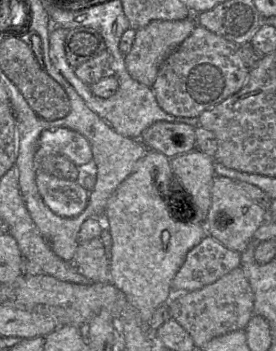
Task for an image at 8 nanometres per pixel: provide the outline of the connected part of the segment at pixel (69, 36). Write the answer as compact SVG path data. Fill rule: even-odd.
M90 27L68 29L64 40L68 63L76 68L106 50L103 37Z

